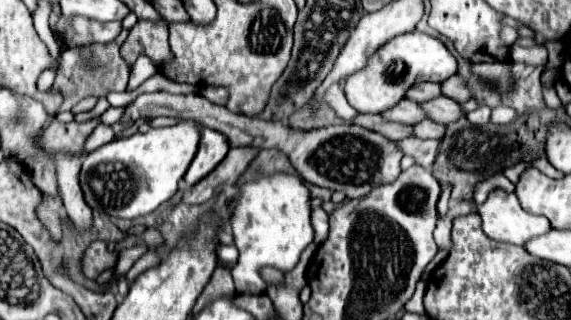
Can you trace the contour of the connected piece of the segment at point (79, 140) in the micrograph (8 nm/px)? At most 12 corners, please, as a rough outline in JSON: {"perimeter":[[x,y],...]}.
{"perimeter":[[98,118],[58,122],[38,134],[54,154],[84,154]]}

